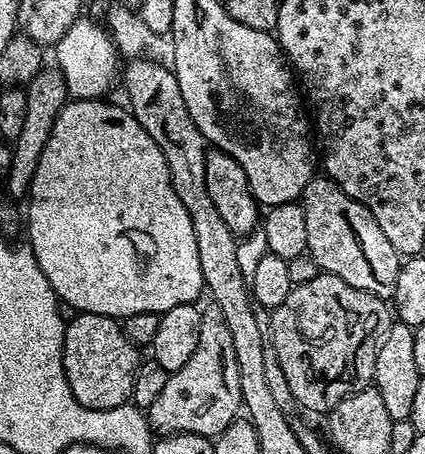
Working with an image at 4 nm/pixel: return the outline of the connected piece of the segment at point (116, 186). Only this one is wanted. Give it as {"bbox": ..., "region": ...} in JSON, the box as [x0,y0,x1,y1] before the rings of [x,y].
{"bbox":[26,100,205,320],"region":[[[72,100],[57,116],[54,132],[50,132],[50,140],[46,140],[46,148],[42,148],[42,156],[34,172],[32,187],[26,195],[26,203],[28,202],[27,245],[34,252],[34,260],[38,260],[38,268],[42,268],[42,276],[50,280],[50,288],[54,288],[56,297],[65,307],[73,306],[73,311],[81,314],[101,314],[117,320],[129,318],[138,312],[162,315],[170,308],[178,308],[187,302],[195,303],[196,297],[205,293],[198,264],[198,240],[194,240],[194,224],[190,224],[190,212],[182,208],[182,200],[178,200],[178,192],[174,192],[170,168],[166,164],[166,156],[162,156],[162,148],[158,148],[158,144],[150,140],[150,132],[146,132],[146,128],[138,124],[131,109],[123,105],[122,107],[115,106],[114,103],[108,101]]]}

